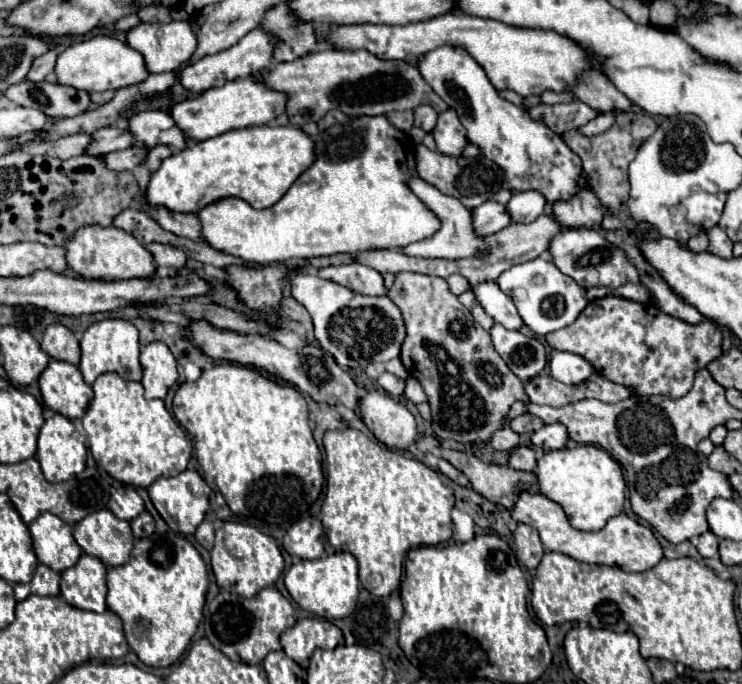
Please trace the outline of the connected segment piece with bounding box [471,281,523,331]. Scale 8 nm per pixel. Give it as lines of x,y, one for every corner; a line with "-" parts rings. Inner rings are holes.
481,281
471,287
475,293
475,299
485,309
489,317
493,317
495,323
501,323
505,329
521,329
523,321
517,313
517,307
513,305
511,297
499,289
495,281

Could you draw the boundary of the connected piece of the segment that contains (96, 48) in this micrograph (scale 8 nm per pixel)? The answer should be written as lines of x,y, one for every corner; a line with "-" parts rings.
97,35
89,41
81,41
75,45
69,45
59,57
55,65
55,75
59,85
83,89
87,93
95,91
107,91
107,89
121,89
131,83
143,81
149,73
143,67
143,57
137,51
131,51
127,43
121,43
107,35

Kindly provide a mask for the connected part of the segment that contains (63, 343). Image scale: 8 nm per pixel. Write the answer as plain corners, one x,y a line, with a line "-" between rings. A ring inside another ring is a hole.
53,323
51,327
47,327
43,341
41,341
41,349
51,355
53,359
59,361
67,361
77,365
81,359
81,349
79,349
79,341
75,339
75,335
61,323

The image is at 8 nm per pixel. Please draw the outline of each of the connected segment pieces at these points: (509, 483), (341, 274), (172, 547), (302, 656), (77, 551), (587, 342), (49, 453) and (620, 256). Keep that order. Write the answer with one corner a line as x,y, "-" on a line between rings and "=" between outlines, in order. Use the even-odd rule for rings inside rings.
447,449
447,461
455,469
463,471
463,475
471,481
473,489
479,495
507,509
515,507
519,493
539,491
535,473
515,471
511,467
501,467
501,465
487,465
479,461
475,455
467,455
461,451
451,451
451,449
=
351,263
351,265
331,265
331,267
325,267
325,269
319,269
317,273
321,279
329,279
333,283
339,283
355,293
361,293
361,295
371,295
371,297
377,297
377,295
387,295
387,289
385,289
385,283
383,283
383,275
367,265
361,265
361,263
=
167,531
163,535
151,535
135,541
131,561
121,567
111,567
107,571
107,607
121,617
127,643
145,665
169,667
191,644
197,625
203,617
207,587
207,565
197,549
183,535
=
317,617
299,619
281,635
285,655
299,665
305,665
315,649
335,649
343,643
343,633
339,627
=
43,513
29,525
37,559
53,571
65,571
81,557
81,547
71,535
71,525
53,513
=
609,295
589,301
569,327
553,331
545,339
551,349
581,355
599,375
633,389
639,397
663,395
679,399
693,387
695,373
721,355
723,335
711,321
691,325
659,311
653,303
635,303
=
53,415
45,421
39,433
37,461
49,483
59,483
75,477
85,469
87,445
71,419
=
563,229
549,241
549,253
553,265
569,275
577,285
589,287
621,287
623,283
639,283
637,269
627,261
625,251
617,249
595,229

